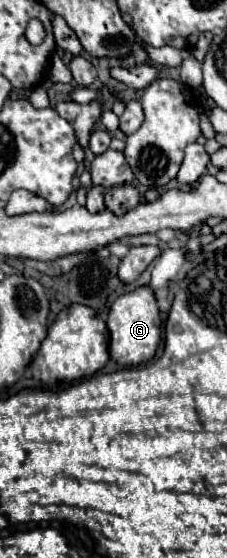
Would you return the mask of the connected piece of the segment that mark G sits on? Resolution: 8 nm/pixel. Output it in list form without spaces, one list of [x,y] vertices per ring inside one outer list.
[[[143,285],[131,293],[117,297],[107,317],[107,329],[109,329],[109,353],[117,363],[141,365],[151,361],[161,341],[161,311],[153,289],[149,285]]]

